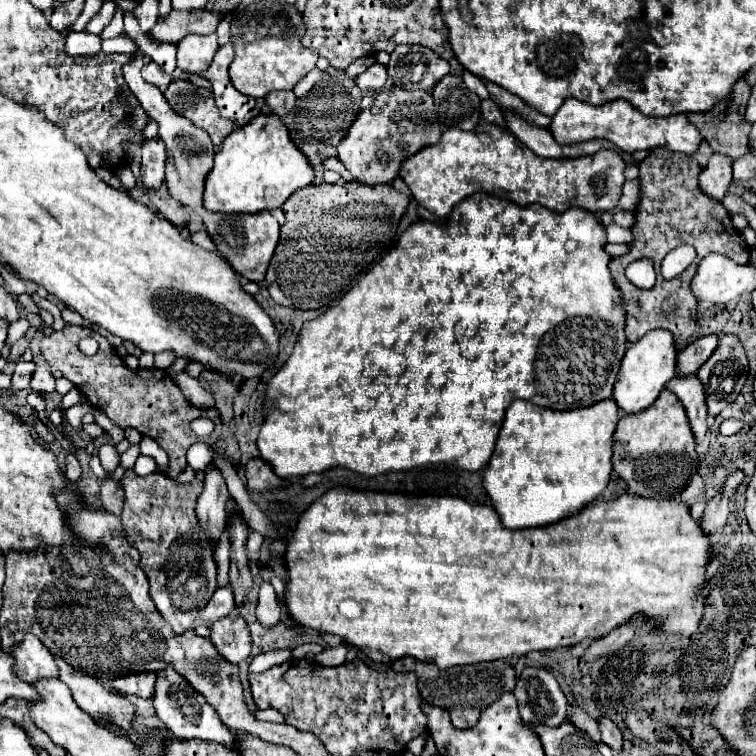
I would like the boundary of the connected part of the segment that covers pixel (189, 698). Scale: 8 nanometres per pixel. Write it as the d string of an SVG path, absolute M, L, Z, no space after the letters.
M168 668L166 672L158 672L154 708L158 718L170 728L170 732L176 738L202 738L202 740L214 740L226 746L236 744L236 734L228 732L228 728L220 724L220 716L216 716L216 710L212 710L208 702L196 690L192 690L192 686L186 680L182 680L182 676L178 676L172 668Z

